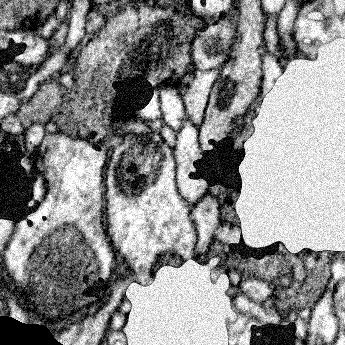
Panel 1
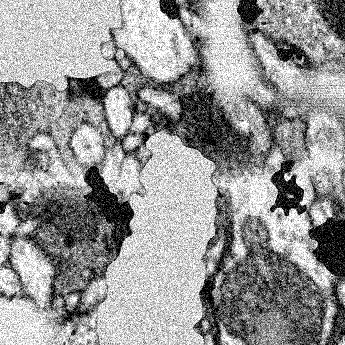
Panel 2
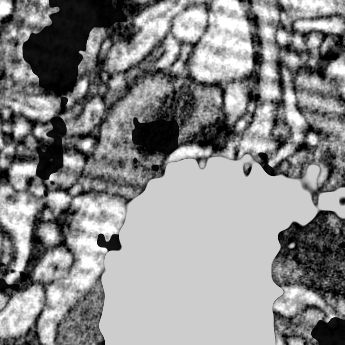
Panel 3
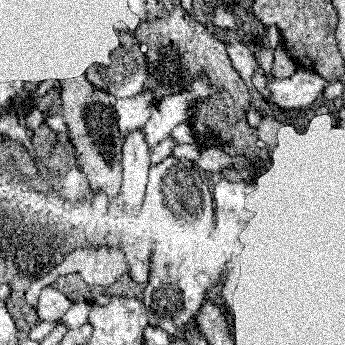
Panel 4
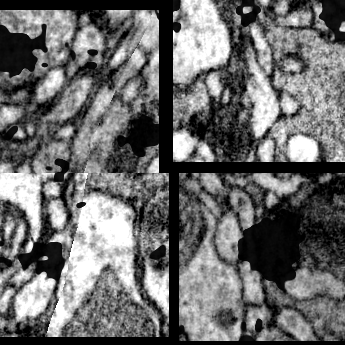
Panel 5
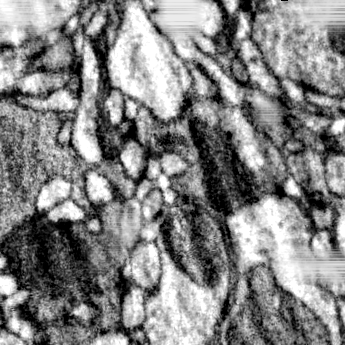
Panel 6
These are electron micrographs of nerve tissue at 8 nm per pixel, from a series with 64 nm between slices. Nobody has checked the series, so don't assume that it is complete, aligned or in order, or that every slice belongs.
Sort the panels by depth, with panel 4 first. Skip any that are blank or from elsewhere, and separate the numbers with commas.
4, 1, 3, 5, 6, 2

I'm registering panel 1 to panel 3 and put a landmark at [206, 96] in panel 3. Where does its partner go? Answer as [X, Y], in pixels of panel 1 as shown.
[183, 40]

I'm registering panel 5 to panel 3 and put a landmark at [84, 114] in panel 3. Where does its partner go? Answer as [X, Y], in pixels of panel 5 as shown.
[65, 100]

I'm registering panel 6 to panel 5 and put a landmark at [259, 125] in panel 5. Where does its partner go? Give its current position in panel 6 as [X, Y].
[91, 155]

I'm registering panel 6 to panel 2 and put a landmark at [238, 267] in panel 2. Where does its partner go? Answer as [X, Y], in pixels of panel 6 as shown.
[243, 311]

